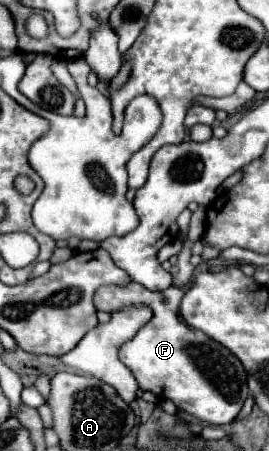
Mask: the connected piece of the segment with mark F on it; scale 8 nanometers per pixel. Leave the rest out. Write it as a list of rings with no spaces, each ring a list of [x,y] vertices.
[[[130,282],[128,286],[102,286],[94,296],[94,304],[98,310],[120,310],[134,304],[152,308],[152,320],[120,348],[120,360],[130,368],[142,390],[150,390],[160,398],[170,398],[178,410],[212,426],[230,424],[248,398],[246,372],[230,350],[184,324],[180,314],[182,296],[184,290],[174,286],[162,292],[150,292]]]

